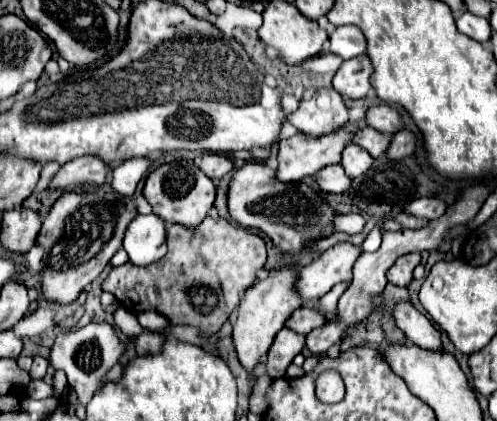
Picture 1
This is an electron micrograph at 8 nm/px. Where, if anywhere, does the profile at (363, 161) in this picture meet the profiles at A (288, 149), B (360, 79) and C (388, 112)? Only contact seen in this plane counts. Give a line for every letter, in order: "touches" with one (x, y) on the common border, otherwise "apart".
A: touches (343, 151)
B: apart
C: apart

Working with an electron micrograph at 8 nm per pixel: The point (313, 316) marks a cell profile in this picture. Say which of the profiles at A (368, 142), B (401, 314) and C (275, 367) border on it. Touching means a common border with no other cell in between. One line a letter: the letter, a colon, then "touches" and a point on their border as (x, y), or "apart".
A: apart
B: apart
C: touches (295, 330)

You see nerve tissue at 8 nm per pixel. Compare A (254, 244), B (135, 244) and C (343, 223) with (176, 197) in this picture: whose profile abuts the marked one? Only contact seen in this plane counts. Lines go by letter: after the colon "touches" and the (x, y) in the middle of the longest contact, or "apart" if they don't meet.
A: touches (191, 226)
B: touches (159, 216)
C: apart

